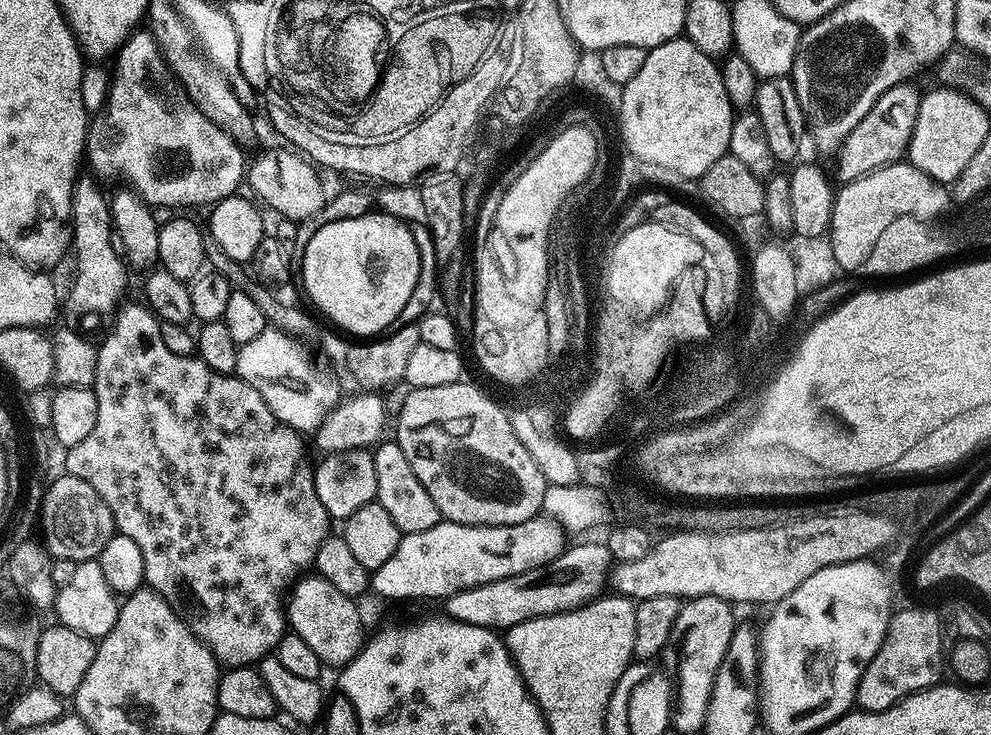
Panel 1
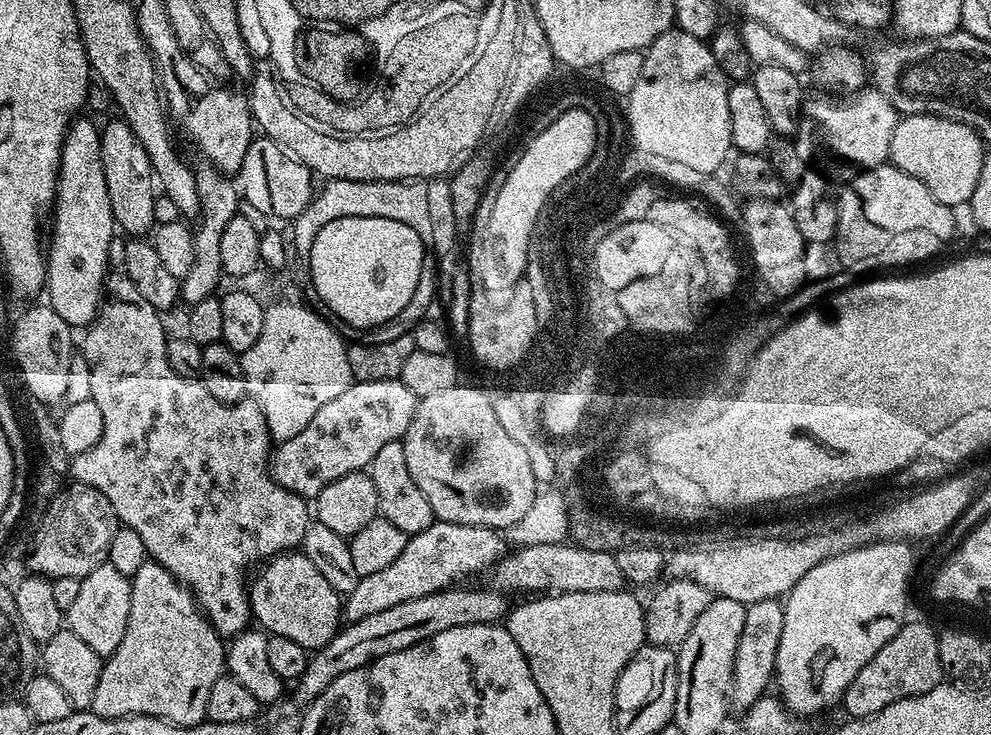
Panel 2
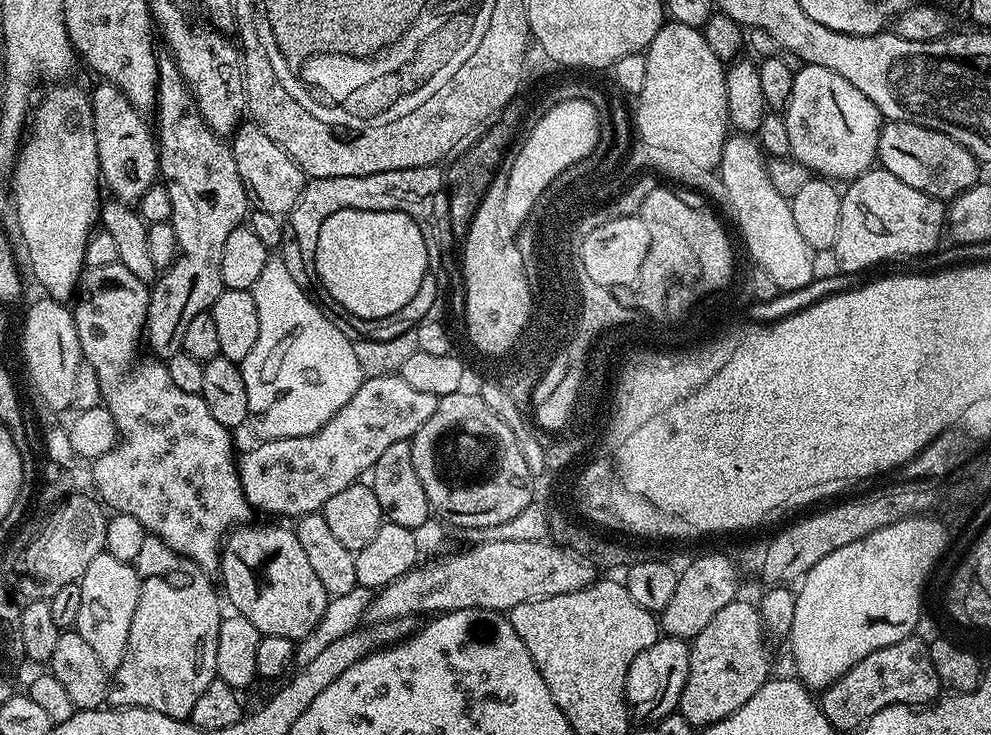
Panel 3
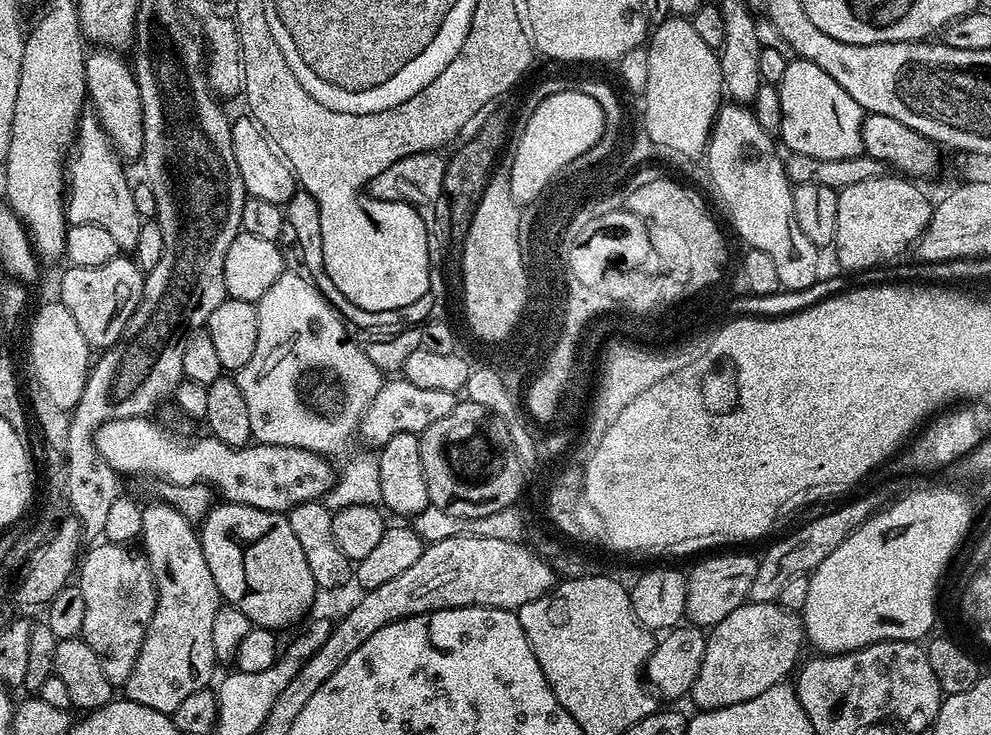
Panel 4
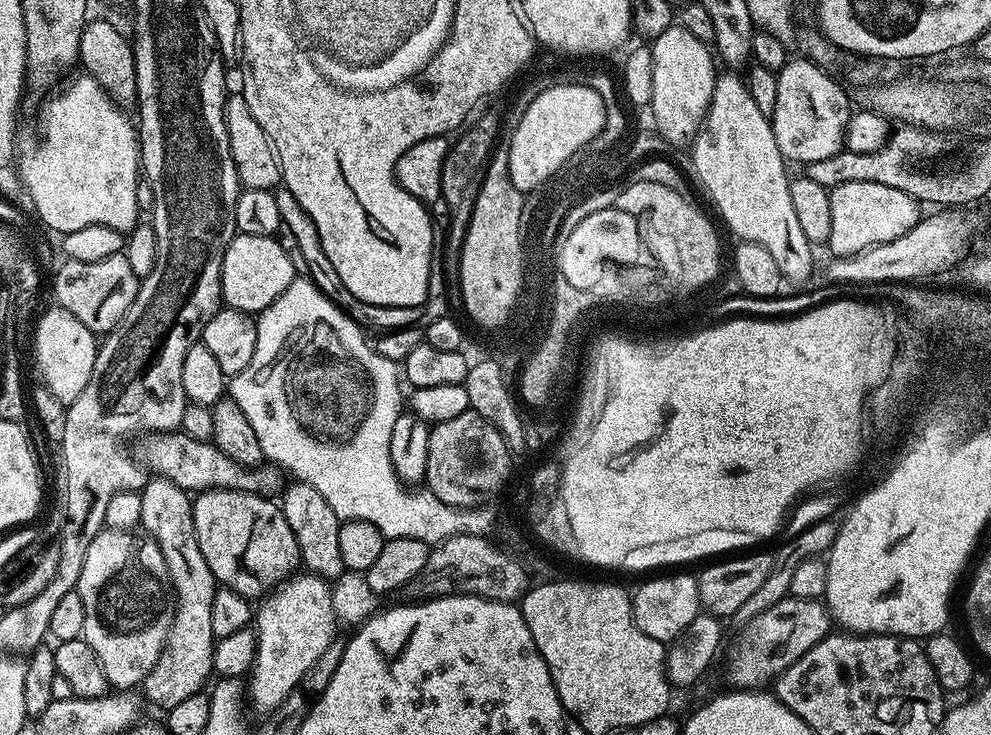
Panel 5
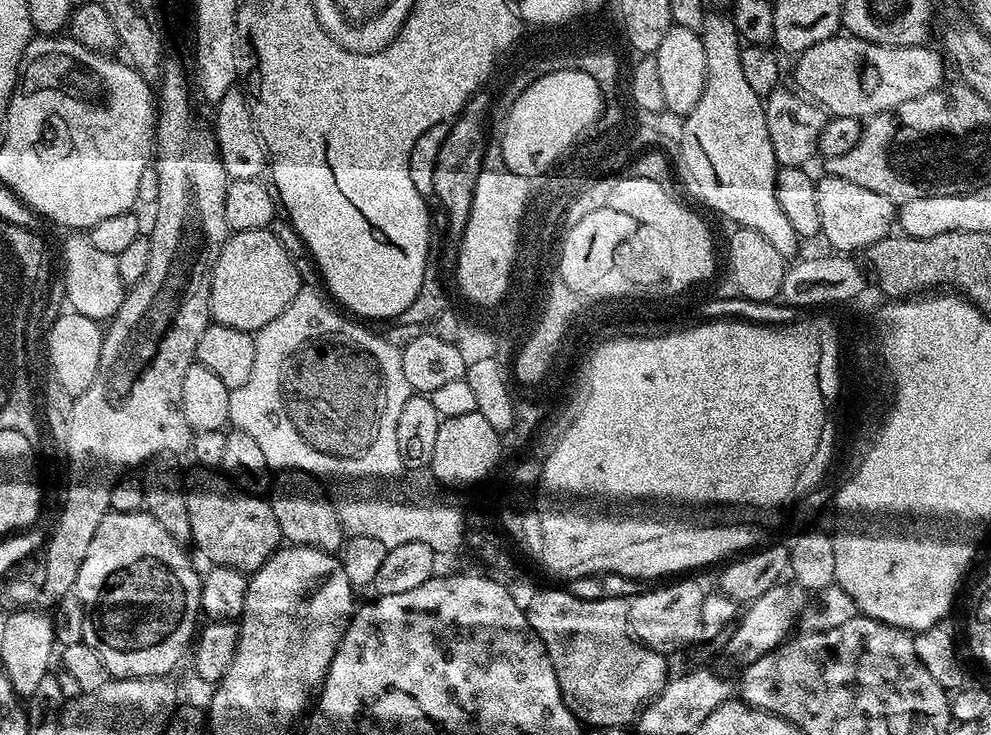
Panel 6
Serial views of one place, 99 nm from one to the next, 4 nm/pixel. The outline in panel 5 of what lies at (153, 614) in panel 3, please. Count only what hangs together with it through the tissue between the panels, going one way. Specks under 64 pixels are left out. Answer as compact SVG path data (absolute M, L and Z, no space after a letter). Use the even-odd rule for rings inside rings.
M156 474L153 477L139 491L142 498L139 527L145 528L143 531L156 541L158 550L162 550L162 558L166 558L167 579L174 593L176 613L170 626L168 645L154 670L150 670L150 674L144 679L142 691L161 710L167 710L201 691L208 676L213 675L214 637L210 630L210 602L214 602L218 585L214 574L210 574L210 566L206 566L206 558L202 558L202 550L198 550L192 517L193 497L168 480L167 476Z

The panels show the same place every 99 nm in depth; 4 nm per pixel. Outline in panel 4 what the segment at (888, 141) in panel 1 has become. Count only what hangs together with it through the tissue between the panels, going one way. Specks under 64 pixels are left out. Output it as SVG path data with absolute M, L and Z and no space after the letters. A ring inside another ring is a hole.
M794 59L789 60L788 65L786 66L786 74L782 74L782 78L779 82L779 90L780 90L780 97L782 98L782 122L780 123L780 131L778 133L779 139L782 141L784 139L784 144L788 147L787 151L789 153L797 152L798 154L806 154L810 158L822 158L823 160L838 160L840 158L854 158L855 156L861 155L863 153L864 147L862 146L862 128L864 126L864 118L865 118L865 111L864 109L858 106L858 102L854 102L854 98L850 98L850 94L846 94L846 90L842 90L842 86L838 86L838 82L834 82L834 78L830 78L830 74L826 74L826 70L822 70L819 66L814 66L814 62L810 62L809 60L802 60L802 59Z

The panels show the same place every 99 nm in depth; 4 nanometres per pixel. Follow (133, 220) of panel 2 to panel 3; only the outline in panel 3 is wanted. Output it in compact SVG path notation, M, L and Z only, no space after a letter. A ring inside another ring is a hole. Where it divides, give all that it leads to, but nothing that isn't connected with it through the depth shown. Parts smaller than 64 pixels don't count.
M107 82L98 83L96 89L91 89L90 99L92 101L92 113L94 114L94 142L98 142L98 162L100 163L100 174L102 184L108 188L115 199L123 204L133 206L139 205L142 194L150 190L150 186L157 183L160 171L160 157L158 155L158 141L153 129L143 120L142 112L132 105L122 90Z

